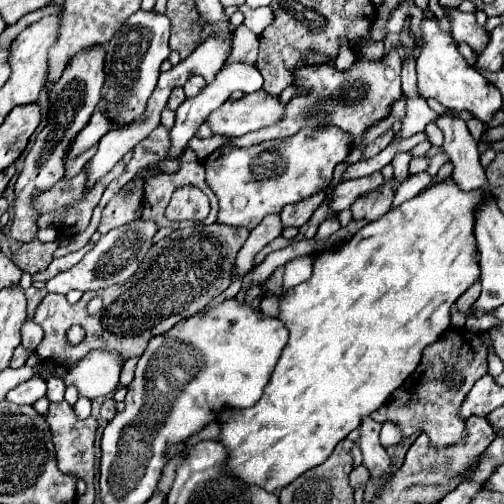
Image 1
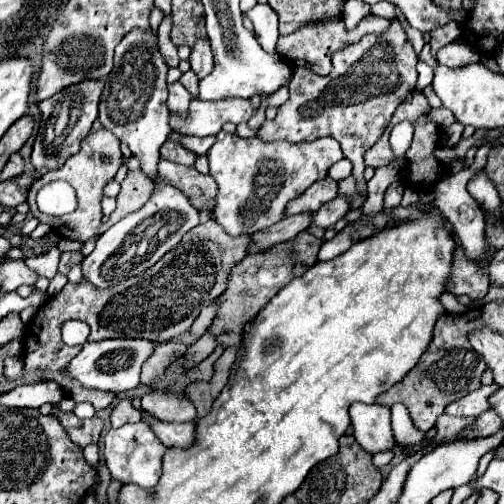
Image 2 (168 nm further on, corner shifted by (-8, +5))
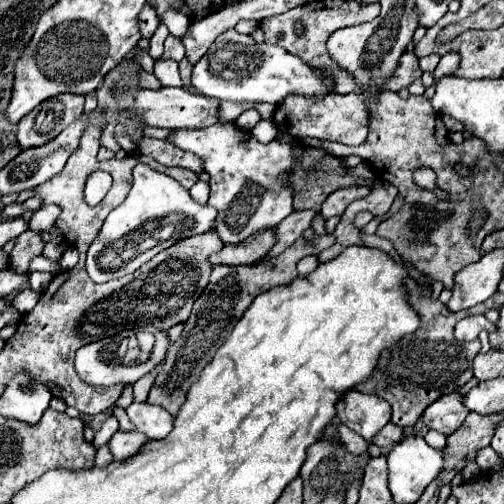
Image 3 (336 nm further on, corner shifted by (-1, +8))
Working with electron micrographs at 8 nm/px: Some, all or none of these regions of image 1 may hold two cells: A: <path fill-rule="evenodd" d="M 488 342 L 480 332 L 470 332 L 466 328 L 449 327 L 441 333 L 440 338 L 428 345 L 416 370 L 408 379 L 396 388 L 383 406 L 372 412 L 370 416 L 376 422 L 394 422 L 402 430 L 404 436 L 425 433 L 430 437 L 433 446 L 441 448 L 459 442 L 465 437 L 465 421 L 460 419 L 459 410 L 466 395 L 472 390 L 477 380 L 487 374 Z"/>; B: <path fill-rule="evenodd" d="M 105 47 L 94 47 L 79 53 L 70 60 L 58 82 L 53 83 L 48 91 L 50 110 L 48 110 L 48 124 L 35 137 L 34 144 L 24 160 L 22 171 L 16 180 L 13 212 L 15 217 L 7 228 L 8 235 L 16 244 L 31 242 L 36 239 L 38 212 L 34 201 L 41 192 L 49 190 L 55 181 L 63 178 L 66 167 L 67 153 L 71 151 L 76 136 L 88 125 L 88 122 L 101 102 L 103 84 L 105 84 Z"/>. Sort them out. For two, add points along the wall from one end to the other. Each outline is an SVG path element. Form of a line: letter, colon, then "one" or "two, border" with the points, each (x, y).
A: one
B: one

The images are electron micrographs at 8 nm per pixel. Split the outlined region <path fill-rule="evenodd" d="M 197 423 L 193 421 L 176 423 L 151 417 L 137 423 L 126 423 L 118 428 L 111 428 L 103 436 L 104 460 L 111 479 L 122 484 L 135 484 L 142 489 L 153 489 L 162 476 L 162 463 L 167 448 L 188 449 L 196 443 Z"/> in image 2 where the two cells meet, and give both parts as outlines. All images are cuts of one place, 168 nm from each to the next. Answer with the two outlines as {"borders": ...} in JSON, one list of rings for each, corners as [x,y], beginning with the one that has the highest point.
{"borders":[[[[151,415],[148,423],[152,431],[156,432],[157,439],[160,439],[166,448],[188,449],[196,443],[196,425],[193,421],[176,423],[157,419]]],[[[148,418],[137,423],[126,423],[118,428],[111,428],[103,436],[104,460],[110,472],[111,479],[122,484],[135,484],[142,489],[153,489],[162,476],[162,463],[167,448],[157,439],[152,431]]]]}

